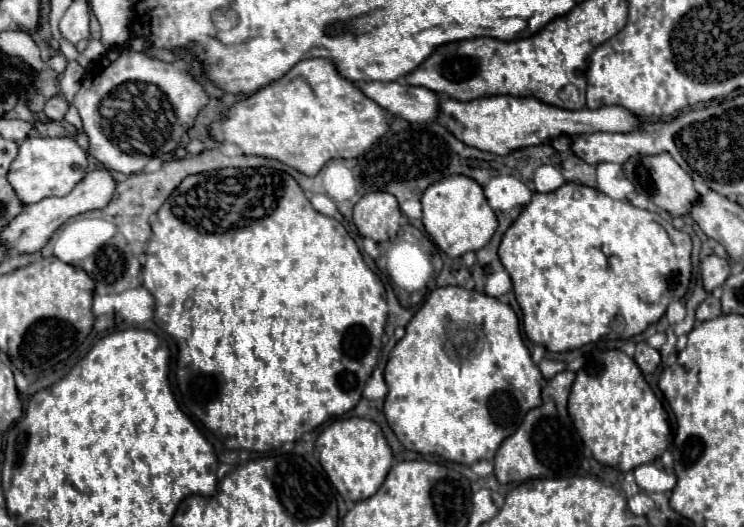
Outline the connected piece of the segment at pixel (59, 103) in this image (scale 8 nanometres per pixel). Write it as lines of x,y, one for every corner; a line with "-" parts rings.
52,97
50,101
46,101
46,105
44,105
44,115
48,117
48,119
52,119
52,121
62,121
64,119
64,113
66,113
66,109
68,109
68,103
66,103
66,99
62,97

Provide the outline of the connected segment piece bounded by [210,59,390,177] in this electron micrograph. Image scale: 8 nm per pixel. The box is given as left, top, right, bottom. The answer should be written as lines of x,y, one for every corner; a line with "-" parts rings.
304,59
282,79
236,103
224,121
212,123
212,137
236,143
246,155
278,159
304,175
318,175
330,159
364,155
390,129
388,113
340,75
330,59

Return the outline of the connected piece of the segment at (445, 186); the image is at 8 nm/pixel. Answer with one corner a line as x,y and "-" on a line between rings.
450,175
442,181
432,183
422,195
422,207
422,223
426,233
448,257
462,257
468,251
482,249
498,227
496,215
488,205
482,187
466,175

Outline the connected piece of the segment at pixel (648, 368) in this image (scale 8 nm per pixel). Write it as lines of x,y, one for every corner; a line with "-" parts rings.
640,341
640,343
636,343
634,361
642,369
642,373
652,373
660,365
660,353
656,349
652,349
648,343

